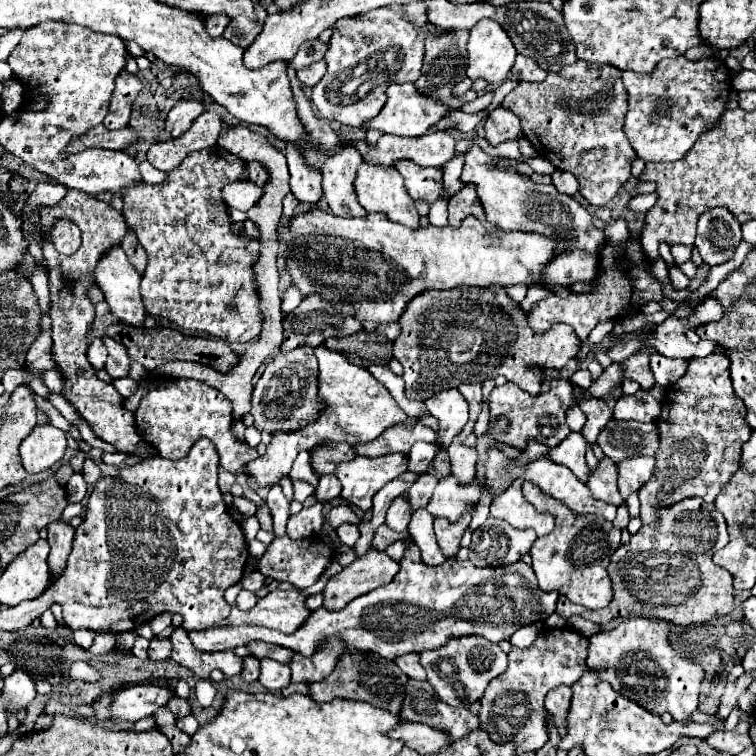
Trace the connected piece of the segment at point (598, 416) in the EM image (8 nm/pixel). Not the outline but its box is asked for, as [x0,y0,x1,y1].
[576,387,612,445]

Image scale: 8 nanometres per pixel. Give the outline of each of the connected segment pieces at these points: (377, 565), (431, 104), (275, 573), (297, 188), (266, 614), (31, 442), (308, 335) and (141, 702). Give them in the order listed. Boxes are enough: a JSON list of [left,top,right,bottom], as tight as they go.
[[322,549,398,609],[364,83,448,137],[258,537,332,589],[286,145,322,205],[224,582,310,633],[20,423,66,473],[282,295,364,351],[112,685,172,721]]

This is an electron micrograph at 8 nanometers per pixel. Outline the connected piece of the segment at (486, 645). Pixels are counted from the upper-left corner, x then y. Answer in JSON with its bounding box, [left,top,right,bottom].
[420,635,508,707]

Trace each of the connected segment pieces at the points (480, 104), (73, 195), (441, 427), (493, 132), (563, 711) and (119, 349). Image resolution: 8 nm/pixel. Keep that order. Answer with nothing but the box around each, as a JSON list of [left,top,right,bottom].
[[462,93,494,113],[42,191,142,455],[424,389,468,449],[484,107,524,147],[546,687,572,737],[102,337,130,379]]

